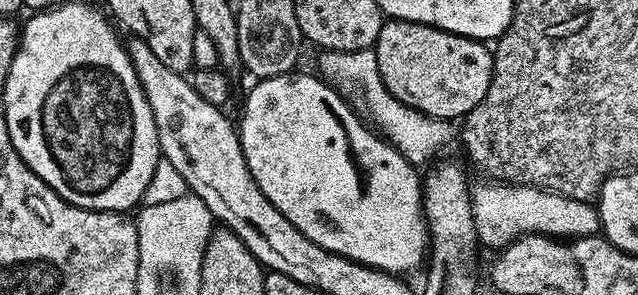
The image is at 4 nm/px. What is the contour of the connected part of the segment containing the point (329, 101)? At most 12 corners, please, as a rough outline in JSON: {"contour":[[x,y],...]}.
{"contour":[[326,80],[252,83],[257,186],[327,252],[429,252],[416,165]]}

